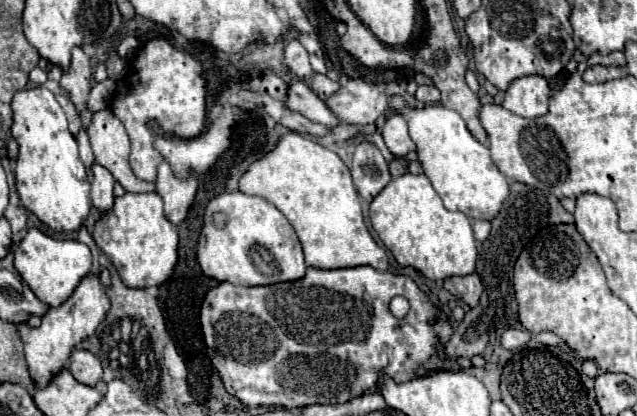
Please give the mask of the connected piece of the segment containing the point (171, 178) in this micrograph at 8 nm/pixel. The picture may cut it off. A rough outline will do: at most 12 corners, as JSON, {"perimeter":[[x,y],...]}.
{"perimeter":[[168,162],[158,166],[156,192],[174,226],[188,216],[196,176],[180,180]]}

